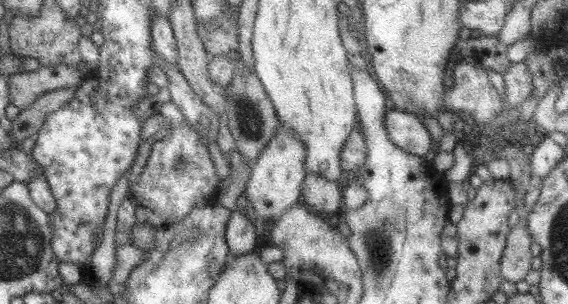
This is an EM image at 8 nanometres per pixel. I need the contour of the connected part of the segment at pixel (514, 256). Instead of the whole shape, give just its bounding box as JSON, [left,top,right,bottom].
[500,222,532,283]

